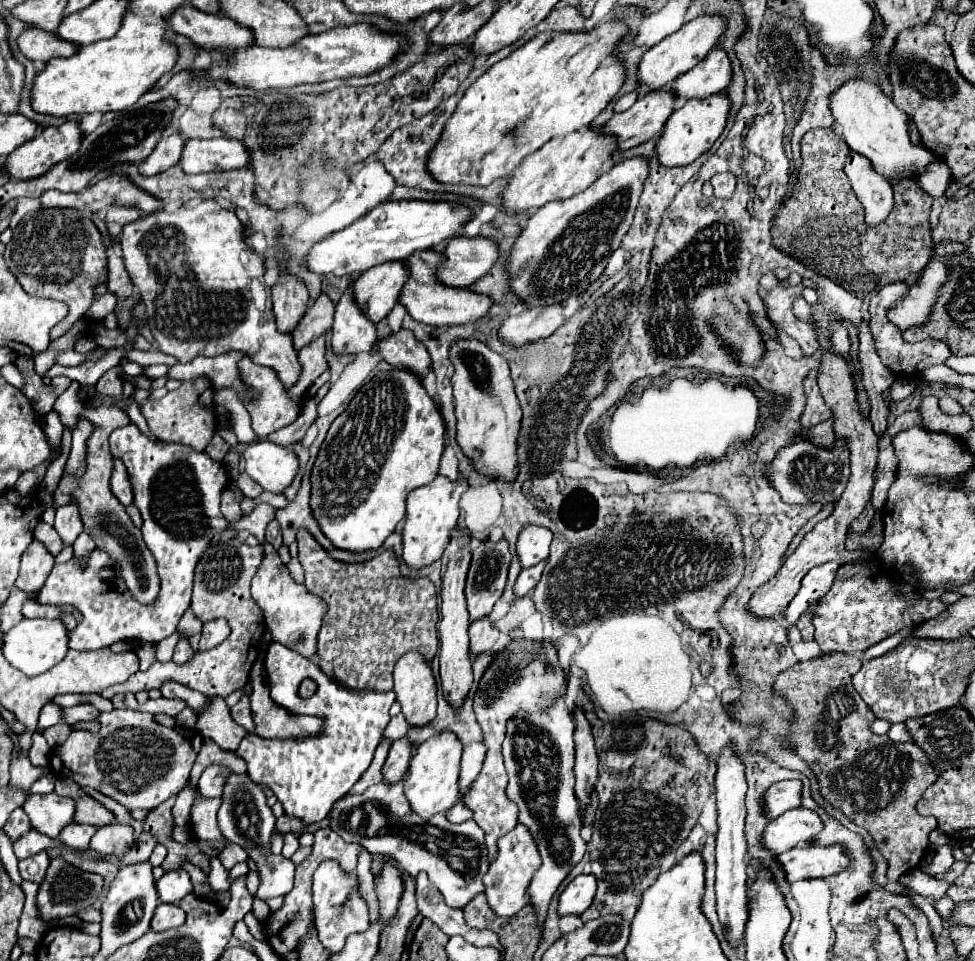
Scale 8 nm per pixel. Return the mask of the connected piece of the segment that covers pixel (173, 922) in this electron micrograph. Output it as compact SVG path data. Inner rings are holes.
M159 904L151 920L151 930L163 932L163 930L179 928L183 922L185 922L185 914L179 904Z

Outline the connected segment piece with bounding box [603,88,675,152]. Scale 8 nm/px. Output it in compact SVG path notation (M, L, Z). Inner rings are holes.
M659 88L639 98L629 110L615 114L603 130L617 136L619 152L629 150L641 142L657 138L663 132L667 118L675 110L675 92Z

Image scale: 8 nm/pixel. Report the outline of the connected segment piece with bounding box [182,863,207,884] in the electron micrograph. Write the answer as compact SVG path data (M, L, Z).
M183 863L182 869L188 872L193 884L194 883L203 884L207 881L207 874L203 873L199 867L191 863Z

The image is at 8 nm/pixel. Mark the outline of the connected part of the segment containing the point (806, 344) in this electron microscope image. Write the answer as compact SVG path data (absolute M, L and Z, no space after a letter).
M779 286L769 290L769 298L765 298L767 318L773 322L773 326L779 332L785 332L791 338L795 338L803 354L813 354L817 350L817 334L809 324L795 318L791 310L793 298L799 294L801 294L801 288L789 288L789 286Z

